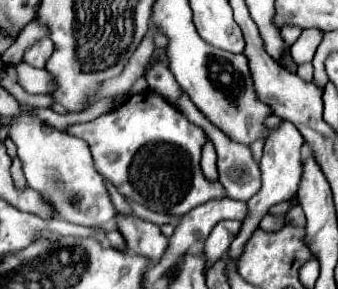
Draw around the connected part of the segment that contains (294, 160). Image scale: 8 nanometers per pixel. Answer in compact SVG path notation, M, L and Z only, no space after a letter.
M283 122L275 132L271 132L265 140L265 148L263 148L263 158L259 162L261 168L261 190L247 202L249 206L249 216L247 220L243 220L243 228L237 234L237 238L231 244L231 256L239 256L247 238L251 236L251 216L261 218L273 204L279 204L283 200L291 200L297 194L297 188L301 184L303 178L303 158L301 158L301 148L303 148L303 136L299 134L299 130L291 124L291 122Z

